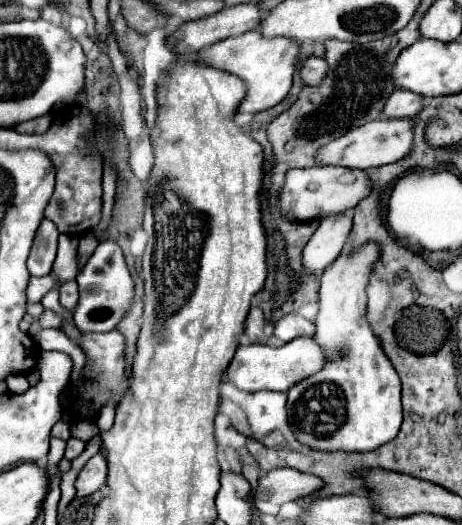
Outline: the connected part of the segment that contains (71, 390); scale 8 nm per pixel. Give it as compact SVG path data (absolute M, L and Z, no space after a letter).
M116 329L106 333L88 333L88 335L80 333L80 347L86 355L86 365L82 369L82 375L78 377L78 385L68 385L64 389L68 401L68 415L70 415L70 423L76 421L94 423L96 417L100 415L98 411L106 403L114 403L116 407L124 391L128 391L130 387L130 377L126 373L126 359L124 359L126 339Z

